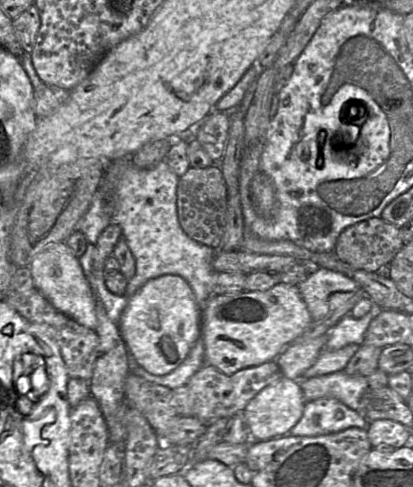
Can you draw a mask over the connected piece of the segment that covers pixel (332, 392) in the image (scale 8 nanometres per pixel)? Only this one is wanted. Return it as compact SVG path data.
M344 370L299 382L306 403L320 398L334 398L353 410L358 410L361 397L369 387L367 377L350 376Z

